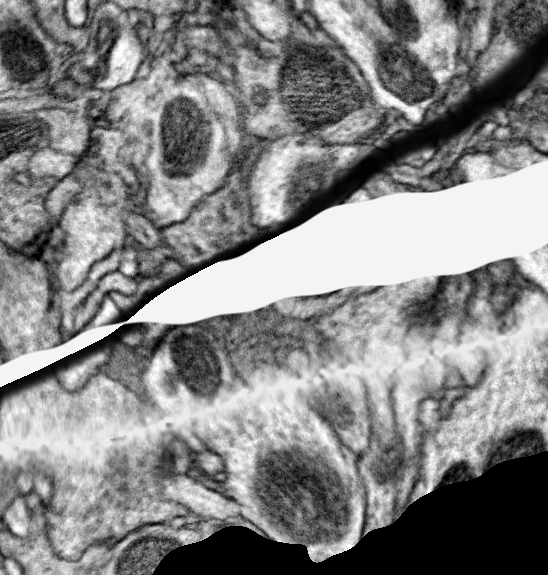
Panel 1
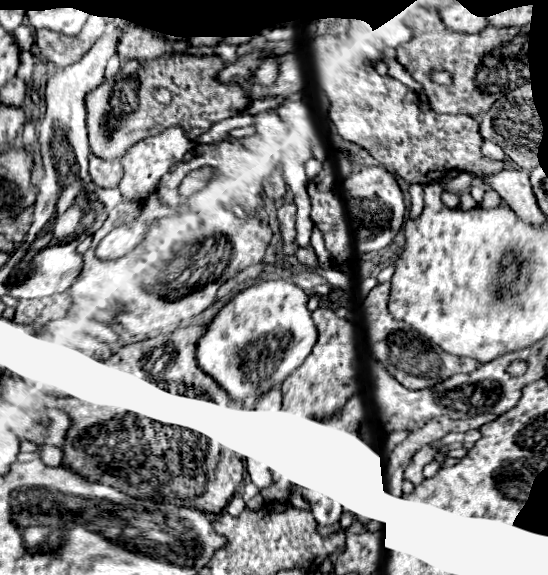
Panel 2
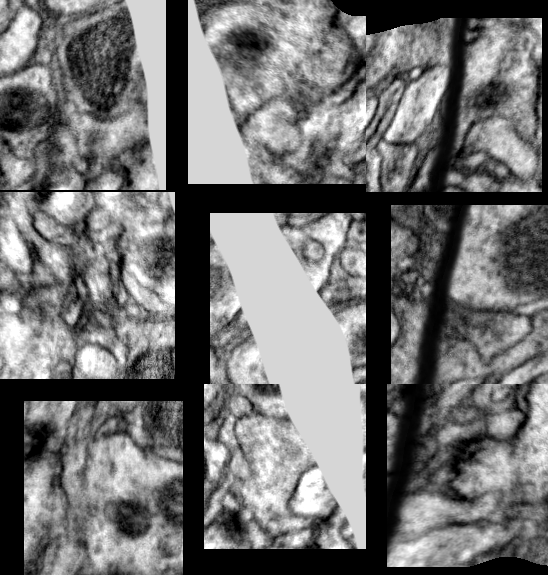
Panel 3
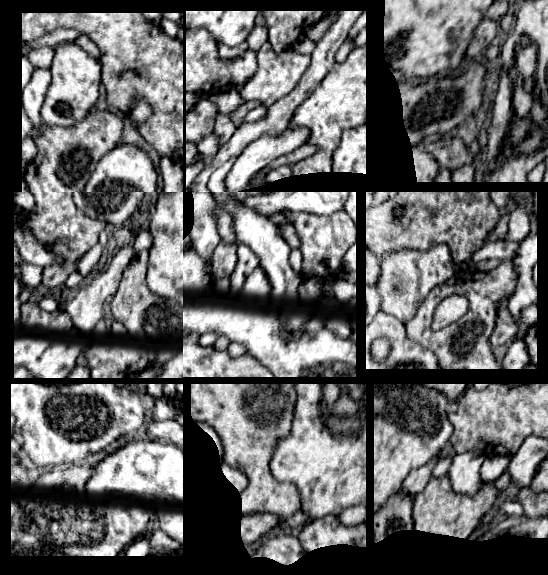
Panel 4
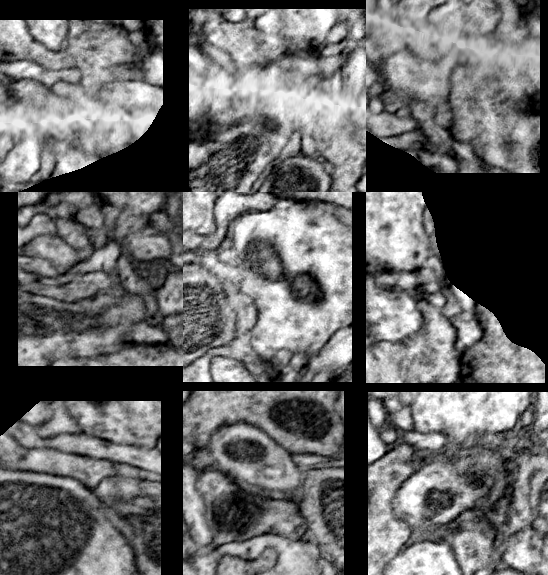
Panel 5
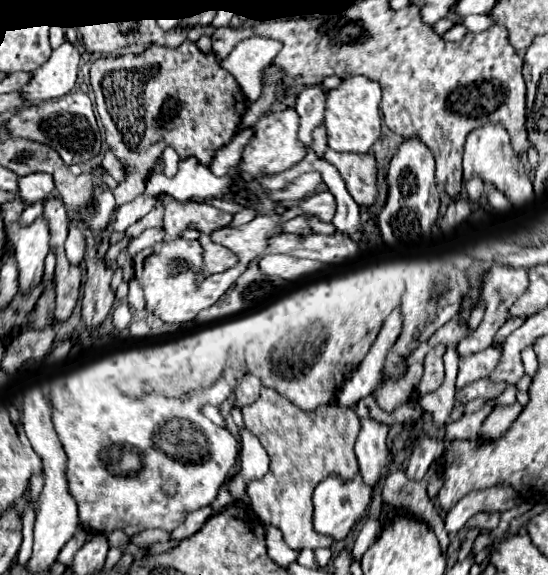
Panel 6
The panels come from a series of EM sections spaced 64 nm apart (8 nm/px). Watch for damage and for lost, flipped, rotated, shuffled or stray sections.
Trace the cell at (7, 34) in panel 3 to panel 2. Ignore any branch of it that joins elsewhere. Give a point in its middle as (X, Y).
(26, 69)

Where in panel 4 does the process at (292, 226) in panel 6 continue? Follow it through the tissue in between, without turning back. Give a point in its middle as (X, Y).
(505, 331)

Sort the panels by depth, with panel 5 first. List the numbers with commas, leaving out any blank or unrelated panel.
5, 6, 3, 1, 2, 4

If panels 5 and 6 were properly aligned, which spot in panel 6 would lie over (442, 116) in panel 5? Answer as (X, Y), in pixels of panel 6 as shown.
(207, 48)

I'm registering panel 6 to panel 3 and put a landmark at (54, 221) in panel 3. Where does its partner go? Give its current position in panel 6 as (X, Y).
(84, 242)

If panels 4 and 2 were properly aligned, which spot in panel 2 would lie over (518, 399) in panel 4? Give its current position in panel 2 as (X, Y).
(268, 529)

